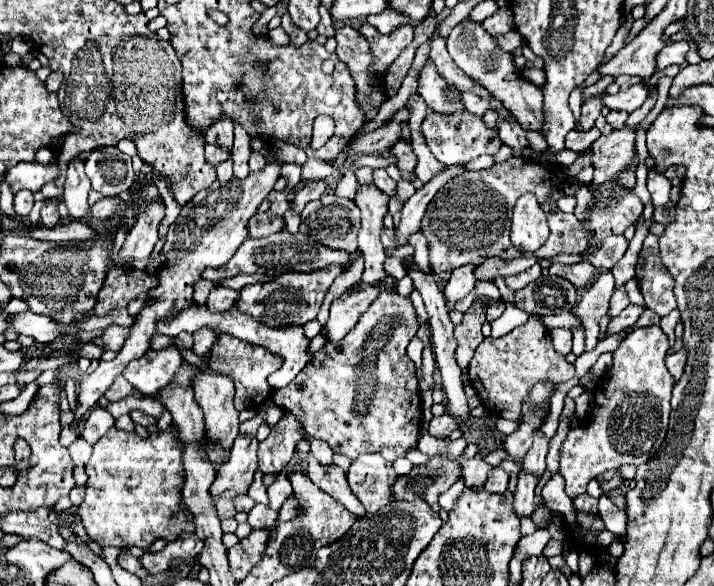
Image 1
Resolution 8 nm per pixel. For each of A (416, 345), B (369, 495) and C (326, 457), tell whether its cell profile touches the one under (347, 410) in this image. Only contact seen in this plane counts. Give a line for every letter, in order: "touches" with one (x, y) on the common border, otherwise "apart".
A: touches (411, 359)
B: touches (374, 452)
C: touches (320, 440)

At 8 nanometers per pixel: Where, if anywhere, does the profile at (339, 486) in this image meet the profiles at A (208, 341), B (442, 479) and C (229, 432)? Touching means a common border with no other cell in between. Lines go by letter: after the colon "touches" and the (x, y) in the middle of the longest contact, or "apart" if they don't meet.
A: apart
B: apart
C: apart

